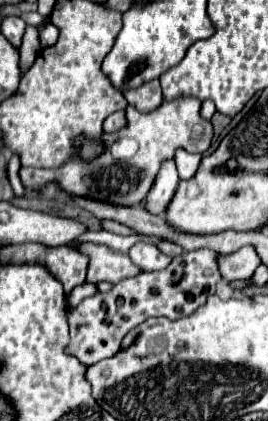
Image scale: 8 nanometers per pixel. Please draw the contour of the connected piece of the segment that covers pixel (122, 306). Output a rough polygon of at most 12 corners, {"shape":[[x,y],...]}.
{"shape":[[219,253],[119,281],[69,311],[67,351],[93,365],[147,317],[179,319],[215,293]]}

